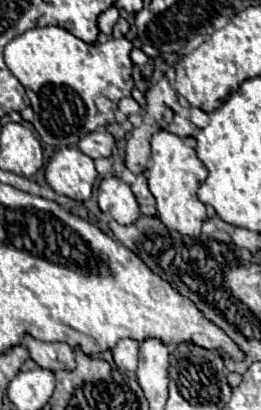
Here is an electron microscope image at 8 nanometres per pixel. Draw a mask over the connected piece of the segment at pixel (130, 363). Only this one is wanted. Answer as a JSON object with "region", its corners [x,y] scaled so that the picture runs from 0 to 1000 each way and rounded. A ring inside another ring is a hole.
{"region":[[[467,827],[437,856],[437,885],[467,910],[513,910],[529,890],[529,837],[506,827]]]}

